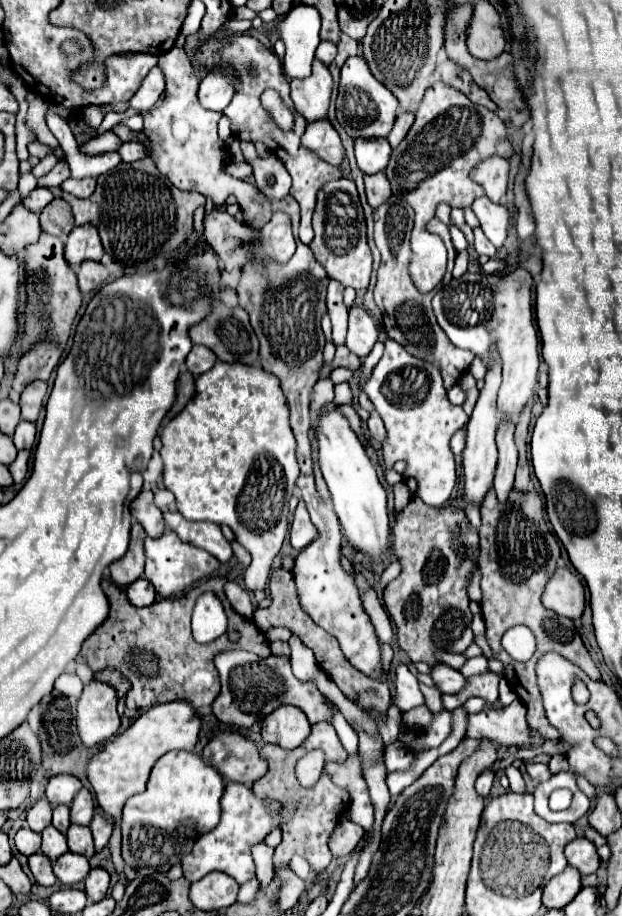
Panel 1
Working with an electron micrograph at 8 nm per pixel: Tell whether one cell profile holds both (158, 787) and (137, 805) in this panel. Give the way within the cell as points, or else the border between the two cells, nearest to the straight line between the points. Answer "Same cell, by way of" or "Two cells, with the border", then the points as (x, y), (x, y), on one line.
Same cell, by way of (147, 798)

